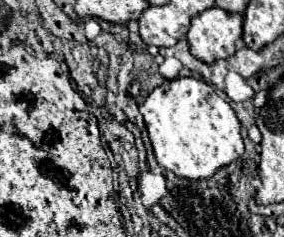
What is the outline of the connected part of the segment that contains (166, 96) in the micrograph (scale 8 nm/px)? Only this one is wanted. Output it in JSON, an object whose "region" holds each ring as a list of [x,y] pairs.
{"region":[[[175,78],[155,88],[139,108],[149,132],[155,160],[161,168],[187,180],[211,178],[219,168],[243,154],[243,138],[233,108],[197,78]]]}

